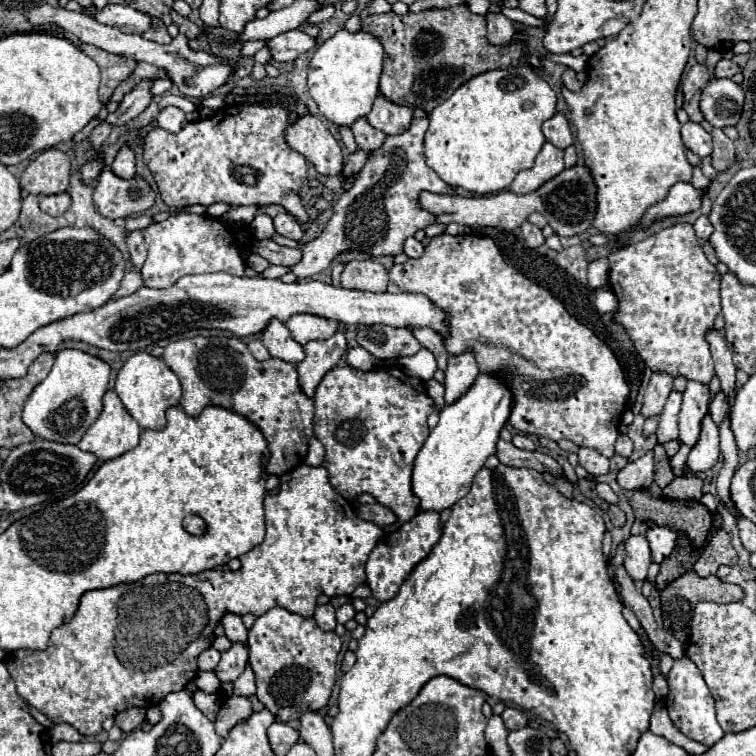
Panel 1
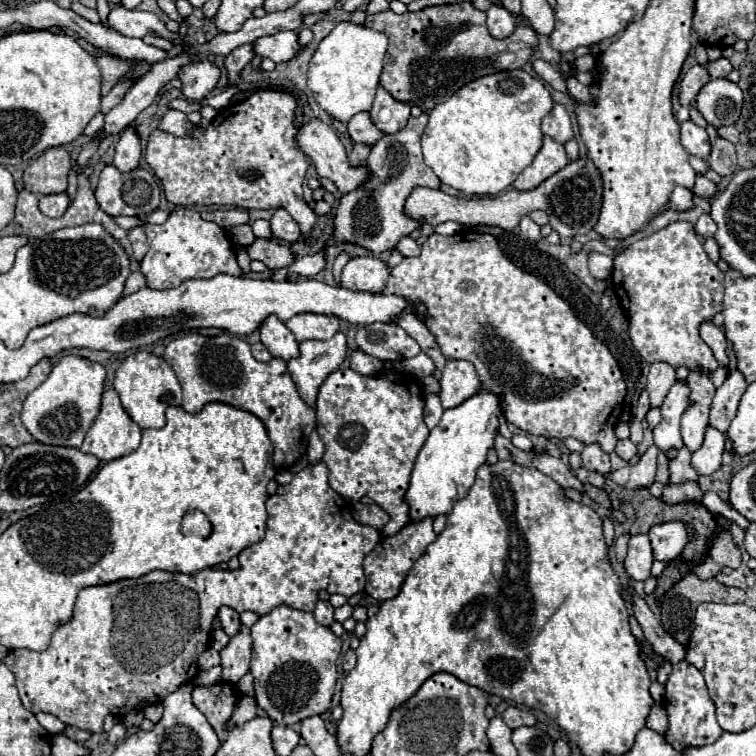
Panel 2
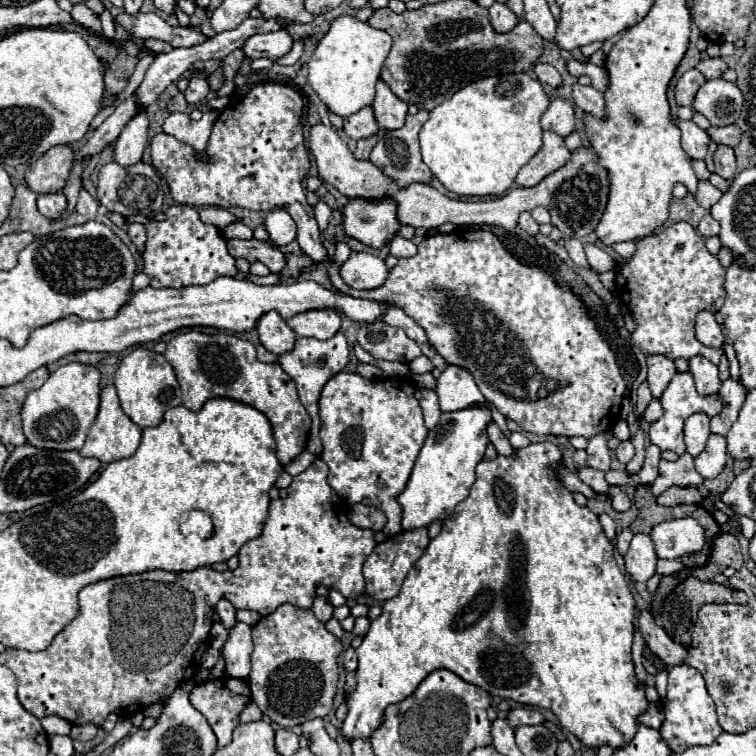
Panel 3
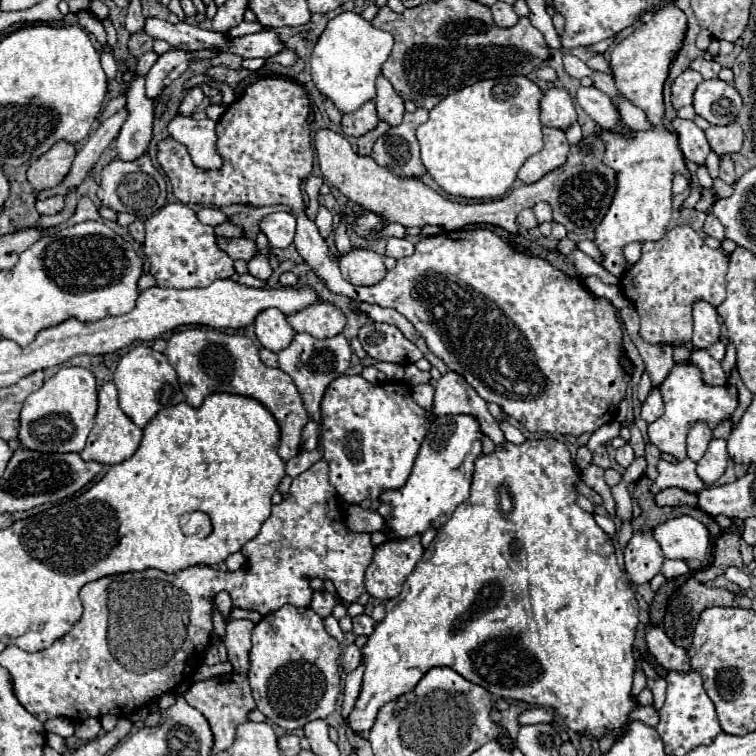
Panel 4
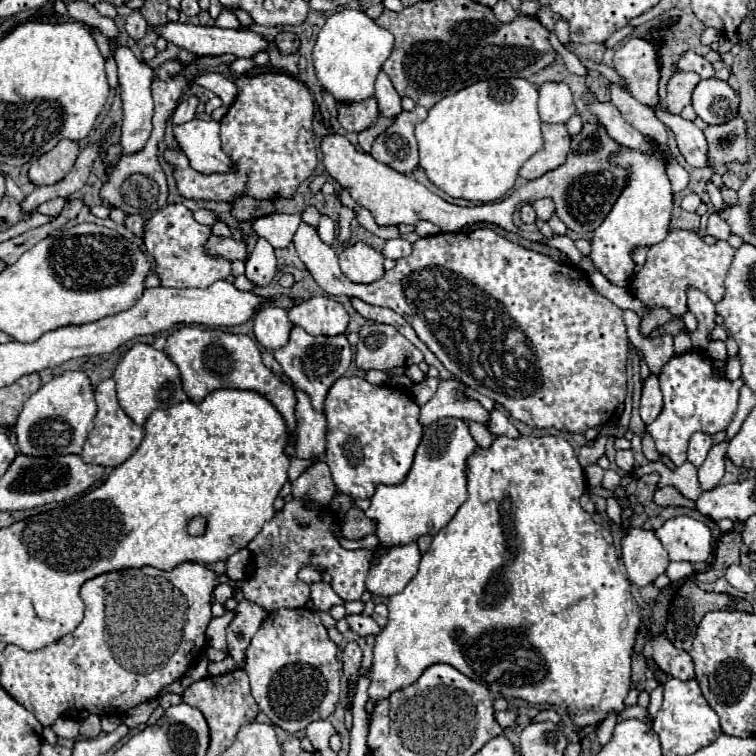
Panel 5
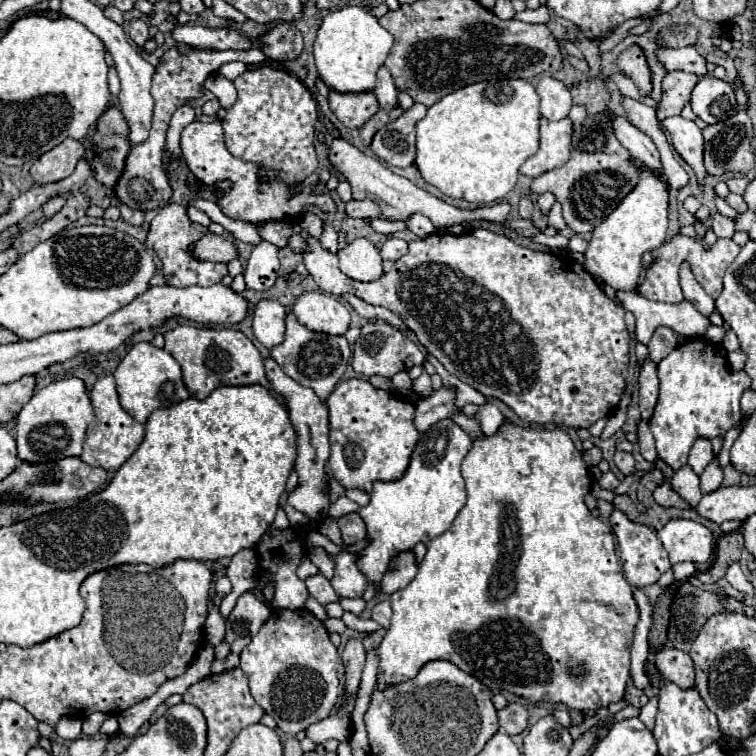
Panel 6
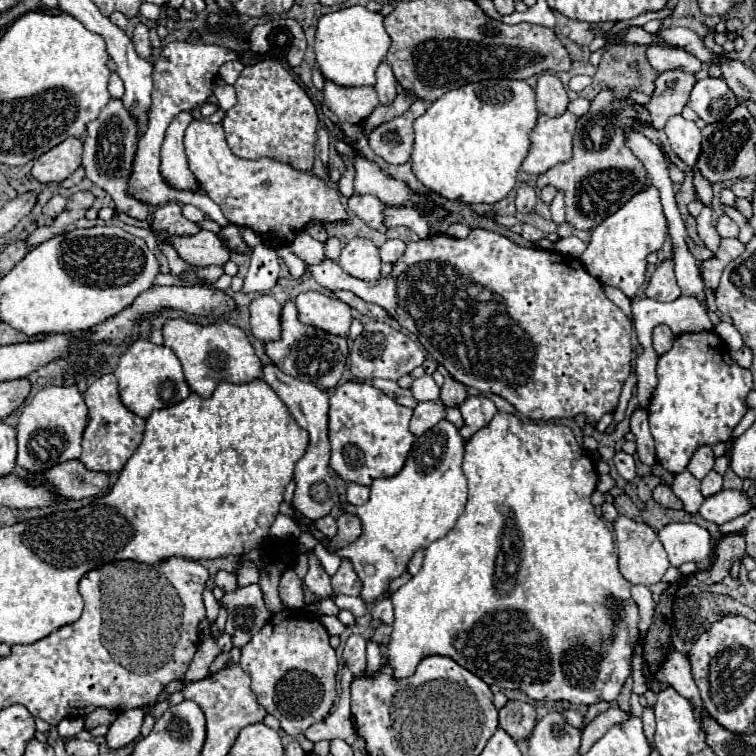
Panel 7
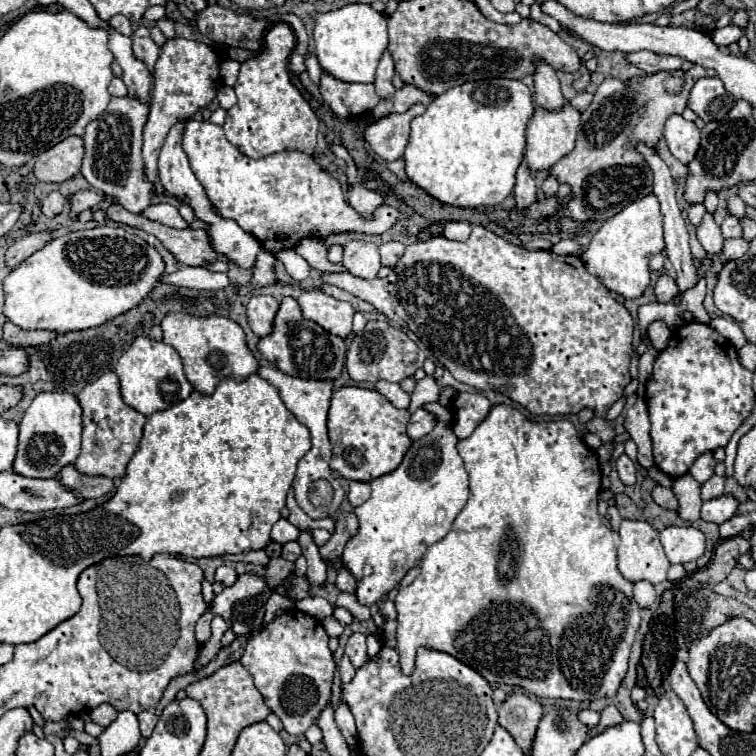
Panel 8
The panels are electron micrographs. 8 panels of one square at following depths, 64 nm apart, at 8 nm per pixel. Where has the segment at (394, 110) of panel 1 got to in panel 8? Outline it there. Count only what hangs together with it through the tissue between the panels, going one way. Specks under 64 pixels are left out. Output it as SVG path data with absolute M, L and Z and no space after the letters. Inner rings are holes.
M384 52L380 64L378 64L378 70L376 70L376 80L374 80L374 86L376 86L376 94L384 100L388 96L392 96L392 92L396 90L392 86L392 78L394 78L394 62L392 62L392 56L390 52Z

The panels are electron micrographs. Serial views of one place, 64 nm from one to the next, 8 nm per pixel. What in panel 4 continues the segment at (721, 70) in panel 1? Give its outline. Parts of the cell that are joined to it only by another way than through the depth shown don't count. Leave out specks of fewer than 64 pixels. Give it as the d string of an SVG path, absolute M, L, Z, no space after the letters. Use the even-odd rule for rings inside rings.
M698 58L698 60L694 60L692 64L690 64L690 68L692 70L696 70L696 72L700 72L702 74L702 78L718 78L718 72L722 70L722 66L716 62L716 60L704 60L704 58Z

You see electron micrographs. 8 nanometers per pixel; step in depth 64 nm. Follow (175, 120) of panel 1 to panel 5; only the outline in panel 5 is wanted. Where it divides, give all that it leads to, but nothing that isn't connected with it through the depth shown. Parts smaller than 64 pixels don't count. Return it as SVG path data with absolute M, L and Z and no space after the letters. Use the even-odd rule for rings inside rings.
M194 118L184 124L174 124L174 138L194 170L202 174L232 170L228 156L220 148L220 124L216 120Z

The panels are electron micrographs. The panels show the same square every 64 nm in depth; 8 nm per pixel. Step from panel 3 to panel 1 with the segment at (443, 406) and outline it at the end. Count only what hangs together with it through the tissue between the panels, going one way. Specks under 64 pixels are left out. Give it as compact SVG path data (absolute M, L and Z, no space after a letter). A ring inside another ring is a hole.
M464 350L462 354L450 356L448 358L448 370L446 370L446 380L444 380L444 388L446 388L446 404L456 402L476 380L476 376L480 374L480 368L476 364L476 358L472 354L472 350Z

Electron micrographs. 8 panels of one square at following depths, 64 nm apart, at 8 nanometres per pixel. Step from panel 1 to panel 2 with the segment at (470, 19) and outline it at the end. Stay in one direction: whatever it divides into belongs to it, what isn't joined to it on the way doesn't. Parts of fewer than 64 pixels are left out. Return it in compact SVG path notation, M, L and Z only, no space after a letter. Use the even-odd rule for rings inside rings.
M470 2L430 6L400 16L386 10L366 16L364 26L388 36L380 86L398 102L418 106L424 112L430 112L458 88L480 76L522 68L538 44L536 32L526 24L520 24L512 36L494 40L486 28L486 12L476 10Z

